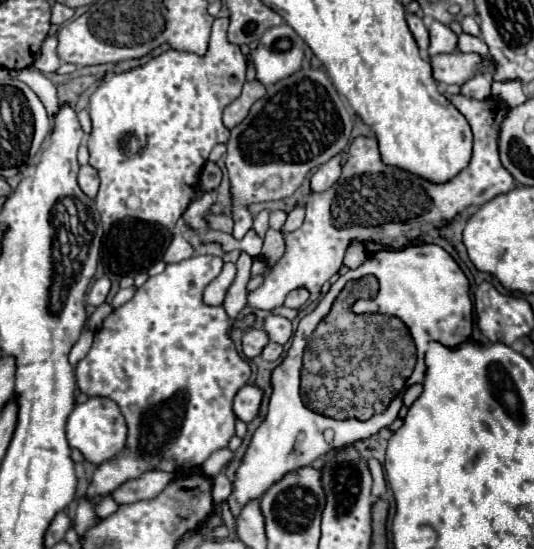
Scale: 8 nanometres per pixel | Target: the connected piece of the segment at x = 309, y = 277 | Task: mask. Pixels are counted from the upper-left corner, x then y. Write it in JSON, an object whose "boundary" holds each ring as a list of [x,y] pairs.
{"boundary":[[[447,96],[451,104],[467,118],[473,130],[473,158],[469,166],[445,184],[431,184],[409,172],[381,162],[377,140],[355,138],[347,152],[341,178],[325,192],[309,194],[305,202],[305,222],[299,230],[285,236],[287,250],[271,268],[263,284],[249,292],[247,306],[253,310],[273,310],[283,306],[285,296],[295,288],[307,288],[319,296],[321,286],[341,270],[347,246],[353,240],[373,240],[385,248],[403,248],[421,234],[445,226],[447,218],[455,218],[469,206],[481,206],[491,198],[515,188],[513,176],[501,166],[497,152],[497,136],[507,106],[499,100],[473,100],[467,96]]]}

